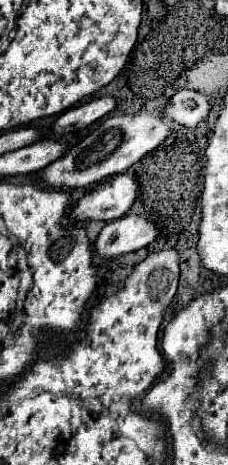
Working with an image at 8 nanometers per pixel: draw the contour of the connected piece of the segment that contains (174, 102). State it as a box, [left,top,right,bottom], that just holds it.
[160,90,210,128]

